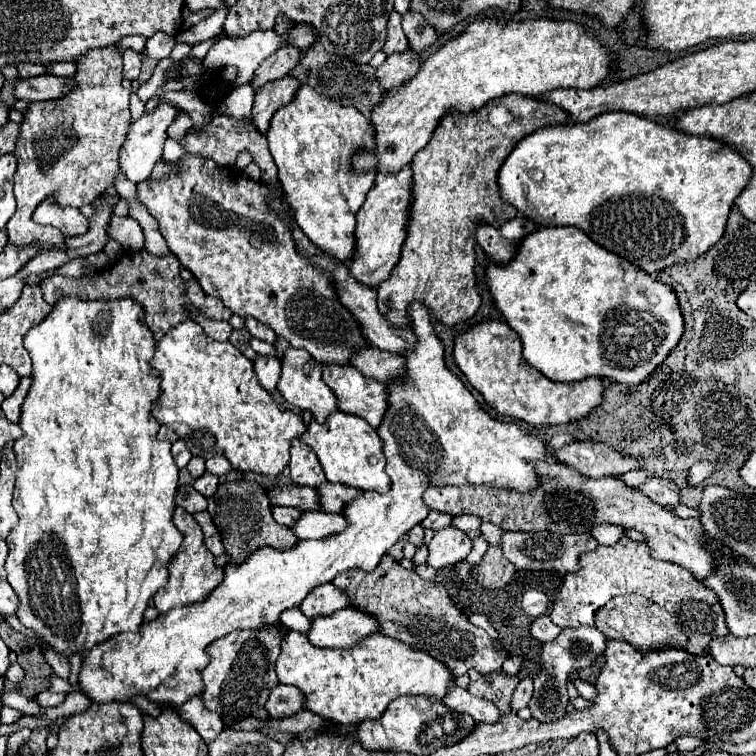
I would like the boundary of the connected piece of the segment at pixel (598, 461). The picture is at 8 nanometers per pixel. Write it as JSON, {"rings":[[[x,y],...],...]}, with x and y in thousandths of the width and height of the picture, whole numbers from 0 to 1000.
{"rings":[[[757,585],[743,595],[733,595],[741,611],[751,614],[754,619],[765,622],[780,632],[799,632],[799,630],[820,630],[831,622],[841,622],[849,616],[849,606],[839,606],[804,590],[799,585]]]}

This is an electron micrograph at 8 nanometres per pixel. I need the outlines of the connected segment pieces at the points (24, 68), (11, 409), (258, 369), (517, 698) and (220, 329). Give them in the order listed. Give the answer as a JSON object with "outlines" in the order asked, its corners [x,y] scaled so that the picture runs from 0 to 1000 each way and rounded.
{"outlines":[[[[26,82],[26,85],[21,85],[21,90],[24,90],[24,98],[29,103],[40,103],[40,101],[50,101],[50,98],[61,95],[58,87],[48,87],[48,85],[40,85],[40,82]]],[[[29,500],[26,508],[24,508],[24,513],[19,516],[19,521],[11,524],[3,532],[3,542],[5,542],[5,548],[8,548],[8,553],[13,558],[24,558],[24,553],[26,553],[26,537],[32,532],[32,524],[34,524],[37,513],[40,513],[40,500]]],[[[341,471],[336,476],[336,492],[341,497],[341,505],[354,516],[362,519],[368,500],[370,500],[370,476],[368,474],[352,474],[352,471]]],[[[696,894],[696,897],[688,899],[688,905],[685,905],[685,910],[683,910],[680,921],[677,921],[675,934],[677,934],[680,939],[696,937],[698,929],[701,929],[701,923],[704,923],[704,894]]],[[[262,413],[254,415],[254,423],[257,423],[257,426],[262,423],[262,429],[270,434],[270,439],[272,439],[278,447],[283,447],[283,450],[302,450],[304,442],[307,442],[304,426],[296,426],[296,423],[275,423],[275,421],[262,418]]]]}

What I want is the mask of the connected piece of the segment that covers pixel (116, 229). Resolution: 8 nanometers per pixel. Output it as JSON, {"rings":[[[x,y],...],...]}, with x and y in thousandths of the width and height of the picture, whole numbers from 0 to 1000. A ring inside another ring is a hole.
{"rings":[[[148,283],[146,299],[140,302],[143,315],[159,320],[163,331],[188,331],[190,328],[190,311],[187,299],[171,286],[153,286]]]}

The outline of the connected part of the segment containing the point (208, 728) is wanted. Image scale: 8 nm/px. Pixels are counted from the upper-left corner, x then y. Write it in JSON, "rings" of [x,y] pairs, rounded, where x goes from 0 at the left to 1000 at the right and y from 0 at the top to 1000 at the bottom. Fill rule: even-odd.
{"rings":[[[265,921],[251,923],[251,929],[246,929],[246,934],[241,934],[235,942],[246,955],[251,955],[259,963],[259,968],[267,974],[270,981],[280,981],[296,966],[296,958],[288,950],[288,944],[272,939],[267,934]]]}

